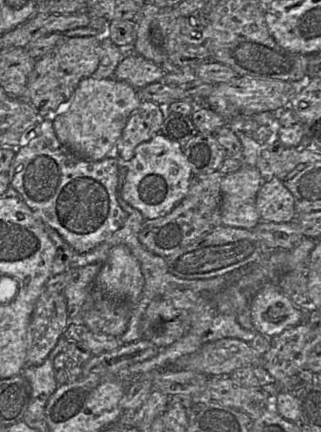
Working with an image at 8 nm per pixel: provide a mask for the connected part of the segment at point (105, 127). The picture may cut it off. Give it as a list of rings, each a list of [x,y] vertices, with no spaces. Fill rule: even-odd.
[[[89,77],[80,81],[71,99],[60,108],[53,128],[70,151],[84,159],[100,161],[113,156],[124,127],[140,103],[137,90],[128,83]]]

